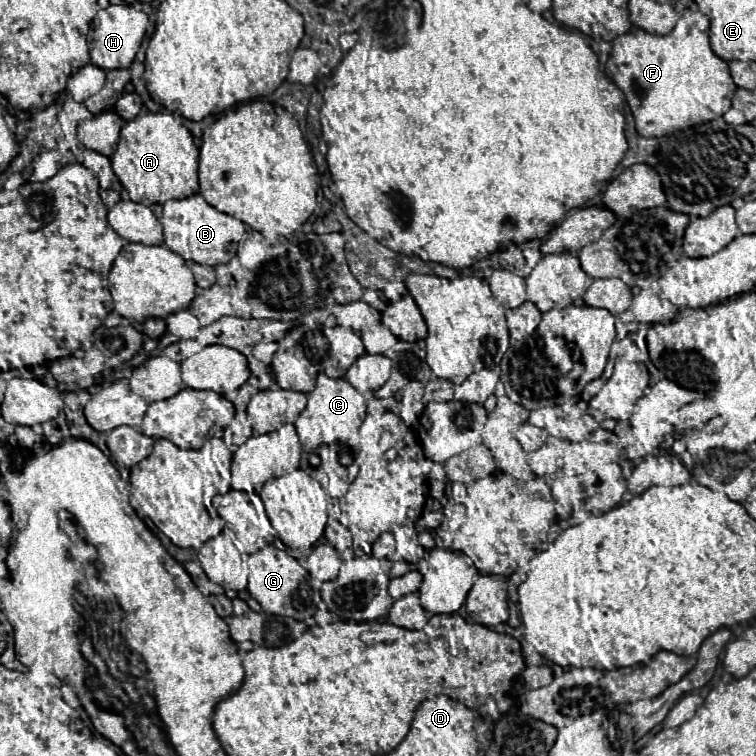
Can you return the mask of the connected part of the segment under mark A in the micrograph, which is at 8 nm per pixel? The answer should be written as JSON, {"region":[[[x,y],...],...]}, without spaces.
{"region":[[[140,112],[136,118],[128,120],[122,126],[122,138],[116,154],[112,156],[112,168],[126,194],[134,202],[142,202],[146,206],[164,204],[170,198],[184,198],[198,192],[198,148],[194,144],[194,136],[170,112]]]}

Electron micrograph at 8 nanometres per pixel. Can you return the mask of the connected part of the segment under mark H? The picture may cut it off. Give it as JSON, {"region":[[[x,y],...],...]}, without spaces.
{"region":[[[110,4],[108,8],[98,10],[98,14],[92,20],[90,30],[86,34],[92,64],[96,64],[98,68],[104,68],[104,70],[130,68],[130,64],[134,62],[136,50],[146,34],[146,26],[148,26],[148,14],[130,4]]]}

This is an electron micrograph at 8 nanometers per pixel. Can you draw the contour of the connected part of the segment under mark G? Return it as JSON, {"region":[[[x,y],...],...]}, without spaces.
{"region":[[[266,546],[246,558],[246,566],[250,570],[248,576],[248,592],[262,606],[266,614],[278,614],[294,620],[310,620],[318,608],[318,600],[314,590],[308,584],[308,572],[284,550],[274,546]]]}

